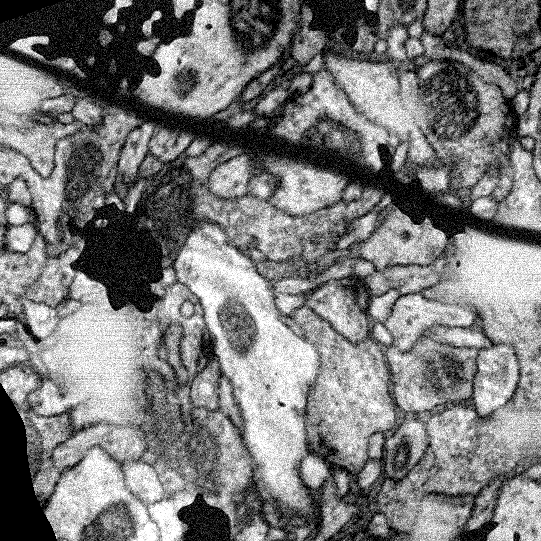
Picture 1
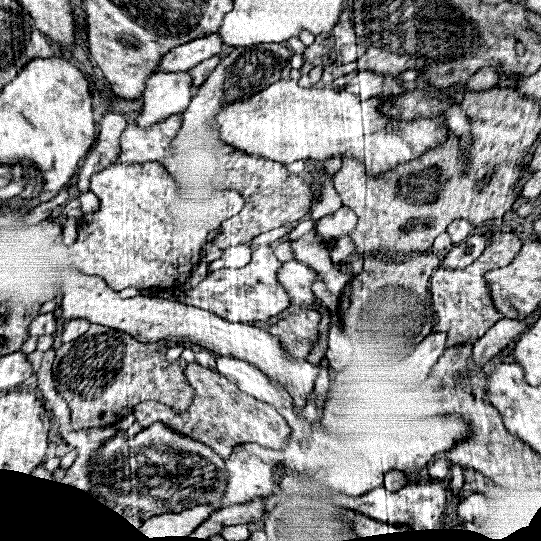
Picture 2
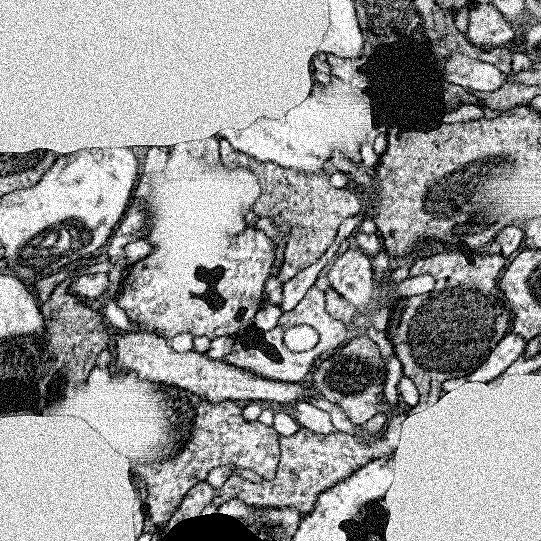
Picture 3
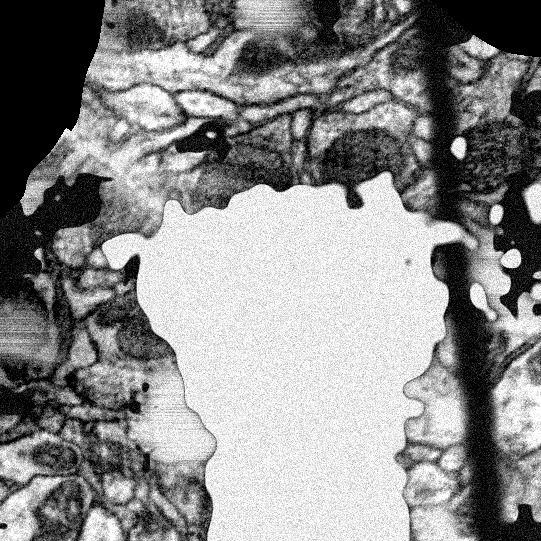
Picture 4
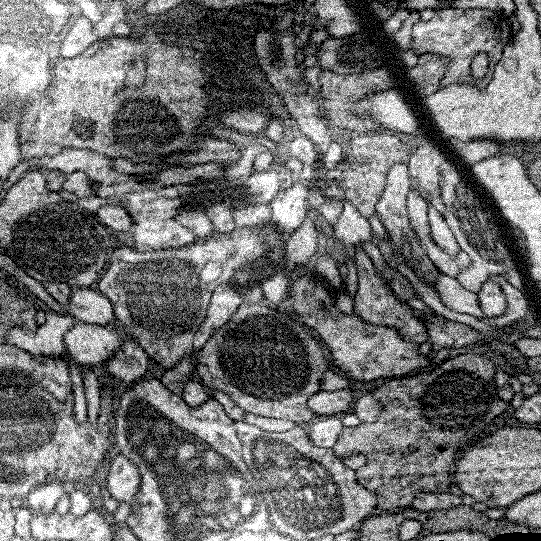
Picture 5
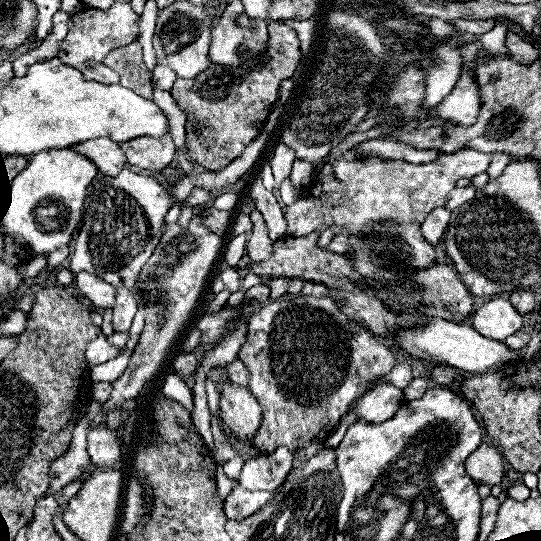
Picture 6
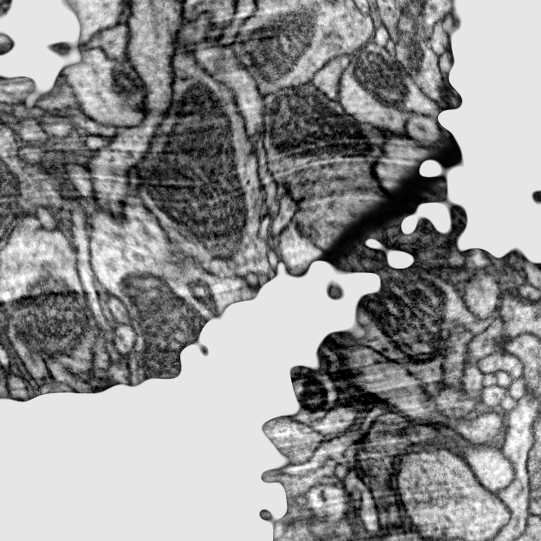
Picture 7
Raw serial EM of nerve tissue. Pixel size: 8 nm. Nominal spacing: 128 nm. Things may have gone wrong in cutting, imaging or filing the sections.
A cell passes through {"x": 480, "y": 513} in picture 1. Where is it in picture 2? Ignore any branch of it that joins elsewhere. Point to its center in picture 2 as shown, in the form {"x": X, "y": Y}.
{"x": 497, "y": 338}

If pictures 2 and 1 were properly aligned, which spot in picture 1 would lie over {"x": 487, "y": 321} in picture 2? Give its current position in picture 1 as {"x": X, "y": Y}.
{"x": 479, "y": 470}

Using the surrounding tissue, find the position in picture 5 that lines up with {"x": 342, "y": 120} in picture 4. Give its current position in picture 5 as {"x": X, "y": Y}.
{"x": 232, "y": 395}

